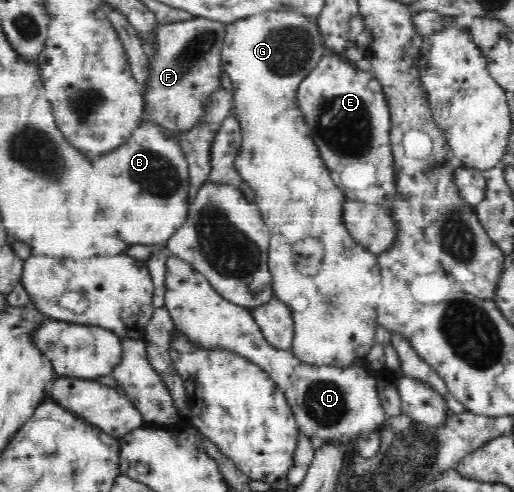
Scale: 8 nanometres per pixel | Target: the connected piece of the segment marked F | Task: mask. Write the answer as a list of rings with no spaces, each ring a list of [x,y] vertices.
[[[194,18],[190,21],[162,24],[154,26],[151,31],[151,40],[148,40],[146,50],[148,52],[146,85],[143,86],[142,95],[145,101],[145,121],[162,128],[164,132],[176,137],[189,135],[193,129],[205,125],[205,115],[212,97],[222,89],[222,75],[224,75],[221,51],[225,38],[225,26],[204,18]]]

